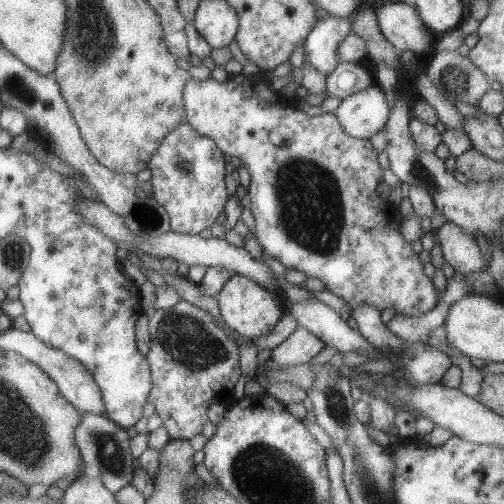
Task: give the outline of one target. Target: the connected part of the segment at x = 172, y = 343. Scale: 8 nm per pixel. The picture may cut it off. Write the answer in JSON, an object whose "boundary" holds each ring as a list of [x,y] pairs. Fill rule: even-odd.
{"boundary":[[[182,299],[173,307],[153,312],[148,324],[150,350],[146,358],[153,384],[148,401],[155,406],[172,440],[190,441],[202,434],[212,404],[234,400],[236,382],[243,376],[238,344],[208,312]]]}

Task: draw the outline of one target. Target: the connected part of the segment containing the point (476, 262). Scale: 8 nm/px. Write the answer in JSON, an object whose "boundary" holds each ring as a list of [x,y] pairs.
{"boundary":[[[444,223],[434,233],[434,242],[440,244],[442,258],[454,268],[456,274],[470,274],[486,267],[475,238],[454,223]]]}

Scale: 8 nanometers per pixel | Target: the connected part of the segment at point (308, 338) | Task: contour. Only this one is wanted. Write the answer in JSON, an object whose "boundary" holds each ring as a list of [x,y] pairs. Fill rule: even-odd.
{"boundary":[[[297,325],[282,344],[272,349],[270,360],[278,366],[308,364],[324,347],[322,340],[318,340],[307,328]]]}

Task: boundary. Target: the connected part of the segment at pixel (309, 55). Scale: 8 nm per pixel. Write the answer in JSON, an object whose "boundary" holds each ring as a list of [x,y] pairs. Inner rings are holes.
{"boundary":[[[332,13],[324,20],[319,18],[304,42],[306,60],[320,74],[330,76],[340,64],[338,46],[350,33],[352,28],[348,18],[340,18]]]}

